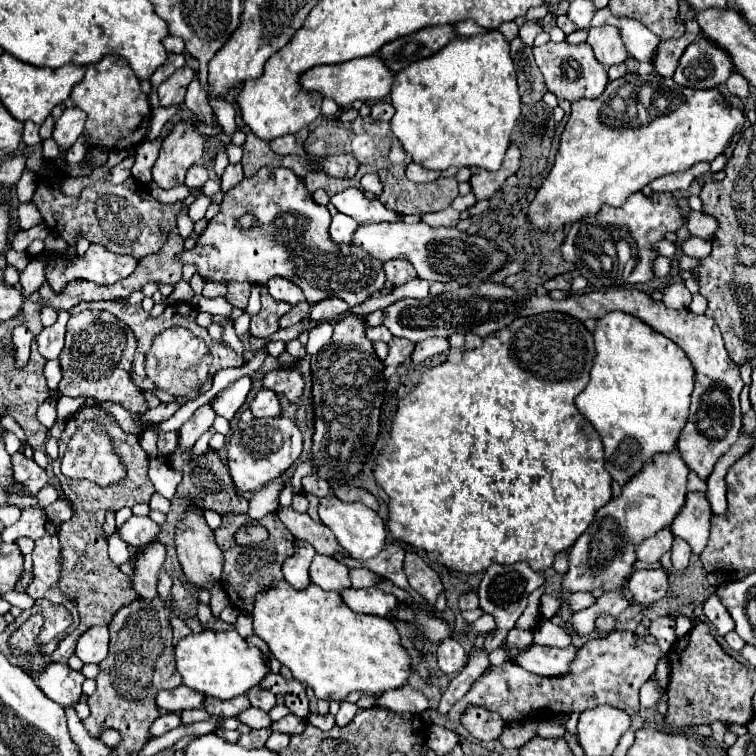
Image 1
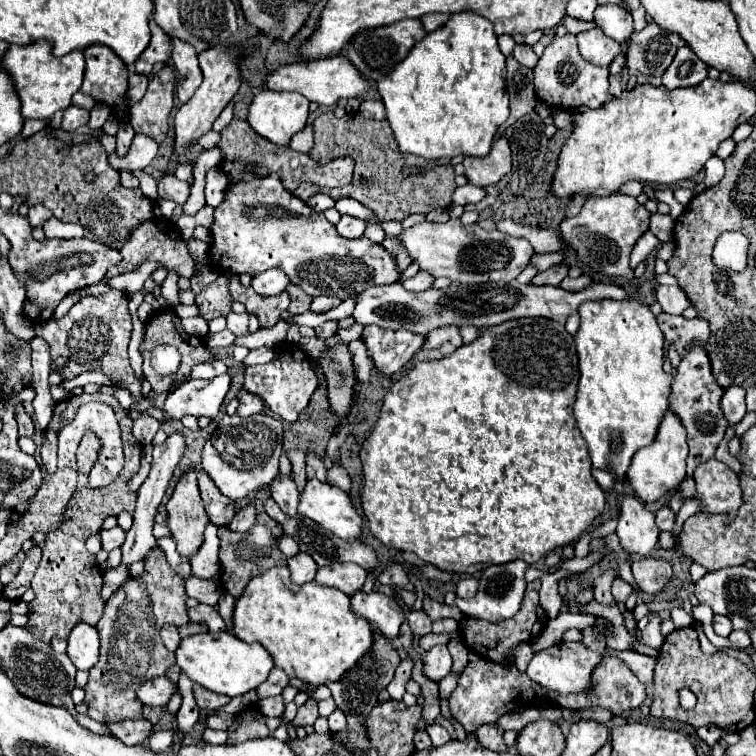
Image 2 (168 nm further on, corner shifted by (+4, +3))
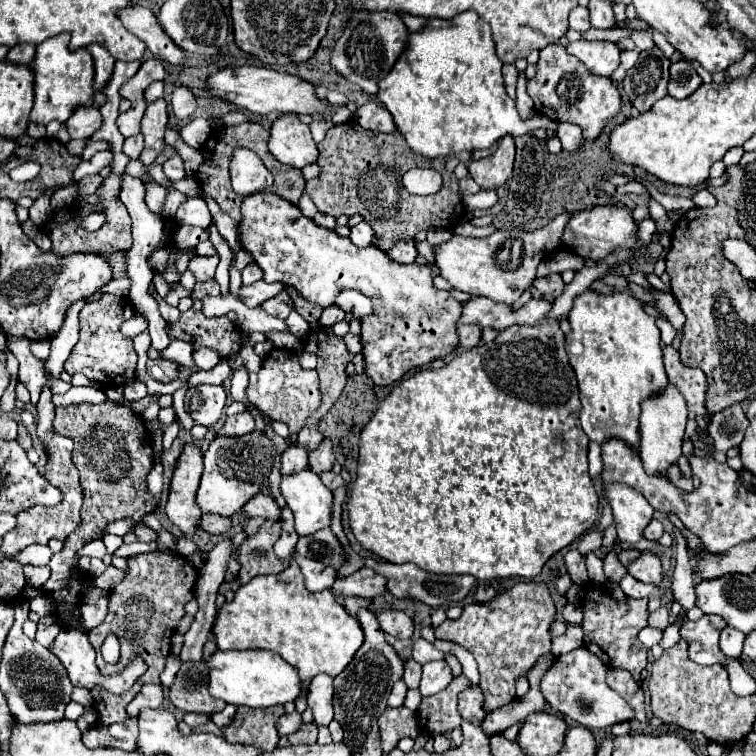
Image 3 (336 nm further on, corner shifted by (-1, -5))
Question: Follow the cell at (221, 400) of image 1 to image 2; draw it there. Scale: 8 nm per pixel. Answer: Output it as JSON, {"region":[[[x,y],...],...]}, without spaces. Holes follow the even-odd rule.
{"region":[[[225,373],[211,380],[191,379],[171,391],[165,399],[163,413],[169,419],[183,419],[185,415],[195,417],[217,417],[223,399],[231,387],[231,375]]]}

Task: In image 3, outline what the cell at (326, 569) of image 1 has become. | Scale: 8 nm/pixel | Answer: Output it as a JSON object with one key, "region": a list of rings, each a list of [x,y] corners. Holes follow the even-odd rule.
{"region":[[[370,567],[360,569],[356,575],[346,577],[346,579],[336,579],[332,593],[336,597],[348,597],[348,595],[356,595],[356,597],[366,597],[366,599],[374,599],[376,595],[386,591],[386,579],[376,573]]]}

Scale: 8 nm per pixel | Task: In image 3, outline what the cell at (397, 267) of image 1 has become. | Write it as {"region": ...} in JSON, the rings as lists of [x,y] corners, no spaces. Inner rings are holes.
{"region":[[[398,241],[390,251],[388,251],[388,257],[396,263],[414,263],[418,251],[416,251],[416,245],[410,241]]]}

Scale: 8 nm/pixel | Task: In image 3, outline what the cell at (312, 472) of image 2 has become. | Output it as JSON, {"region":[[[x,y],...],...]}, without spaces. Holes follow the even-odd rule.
{"region":[[[324,439],[316,449],[312,449],[310,453],[310,469],[320,475],[322,471],[330,471],[334,465],[334,451],[332,451],[332,443],[328,439]]]}

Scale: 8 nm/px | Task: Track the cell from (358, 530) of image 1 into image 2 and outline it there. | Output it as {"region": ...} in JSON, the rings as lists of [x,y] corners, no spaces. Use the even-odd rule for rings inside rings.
{"region":[[[307,481],[299,499],[299,513],[345,541],[357,541],[363,535],[365,521],[353,507],[351,497],[327,483]]]}

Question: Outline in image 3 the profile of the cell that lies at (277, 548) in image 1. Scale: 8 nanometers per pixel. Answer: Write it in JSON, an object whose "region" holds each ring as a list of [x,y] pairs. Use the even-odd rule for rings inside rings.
{"region":[[[264,521],[254,537],[244,539],[238,547],[240,573],[238,579],[248,583],[256,575],[284,571],[284,559],[276,557],[274,543],[280,537],[280,521]]]}

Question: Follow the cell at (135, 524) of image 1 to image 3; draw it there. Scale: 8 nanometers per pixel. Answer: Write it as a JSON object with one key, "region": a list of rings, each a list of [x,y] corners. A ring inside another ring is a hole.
{"region":[[[94,539],[90,543],[86,543],[82,549],[78,549],[76,557],[82,557],[82,555],[88,555],[88,557],[104,557],[106,555],[106,547],[102,543],[102,539]]]}

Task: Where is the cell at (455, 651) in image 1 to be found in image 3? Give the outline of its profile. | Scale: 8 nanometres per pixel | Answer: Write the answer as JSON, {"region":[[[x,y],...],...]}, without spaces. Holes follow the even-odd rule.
{"region":[[[444,659],[430,661],[422,667],[422,679],[420,679],[420,693],[422,695],[436,695],[448,687],[452,681],[450,667]]]}

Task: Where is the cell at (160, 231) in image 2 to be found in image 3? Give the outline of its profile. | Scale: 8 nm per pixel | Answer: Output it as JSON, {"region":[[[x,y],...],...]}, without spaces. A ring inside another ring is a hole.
{"region":[[[214,255],[214,257],[192,257],[190,259],[190,265],[188,269],[196,275],[196,281],[206,281],[206,279],[212,279],[214,277],[214,271],[220,263],[220,257]]]}

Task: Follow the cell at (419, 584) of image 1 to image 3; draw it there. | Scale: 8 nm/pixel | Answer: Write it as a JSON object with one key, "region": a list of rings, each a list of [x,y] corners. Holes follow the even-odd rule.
{"region":[[[518,583],[510,591],[504,591],[490,599],[488,603],[472,603],[462,609],[462,615],[458,619],[446,619],[436,629],[436,639],[446,639],[452,643],[462,645],[468,649],[480,671],[480,689],[484,693],[484,711],[490,713],[514,699],[514,683],[518,677],[526,677],[528,671],[538,663],[542,655],[550,653],[552,637],[550,637],[550,625],[556,619],[556,607],[550,599],[550,593],[546,585],[542,583]]]}

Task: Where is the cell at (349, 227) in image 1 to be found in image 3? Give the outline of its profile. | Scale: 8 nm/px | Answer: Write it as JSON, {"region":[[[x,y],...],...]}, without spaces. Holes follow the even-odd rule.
{"region":[[[362,221],[360,225],[352,227],[350,239],[352,239],[352,243],[356,247],[368,247],[368,245],[372,245],[372,237],[374,237],[374,231],[372,231],[372,227],[368,223]]]}

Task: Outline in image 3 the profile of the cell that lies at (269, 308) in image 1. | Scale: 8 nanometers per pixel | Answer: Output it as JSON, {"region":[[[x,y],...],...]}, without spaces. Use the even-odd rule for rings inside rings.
{"region":[[[280,291],[276,297],[268,299],[262,309],[268,313],[268,315],[274,315],[274,317],[280,317],[280,319],[286,319],[290,315],[290,311],[294,309],[294,303],[290,299],[290,295],[286,291]]]}

